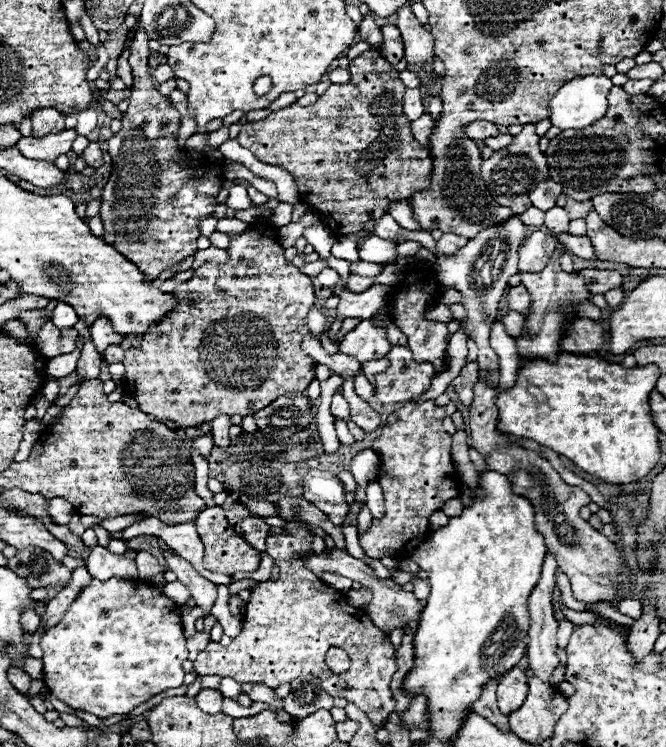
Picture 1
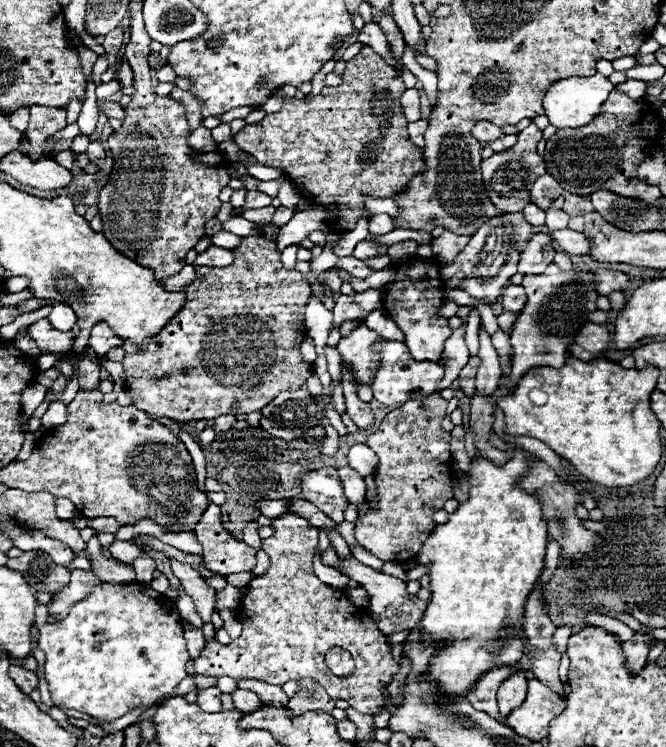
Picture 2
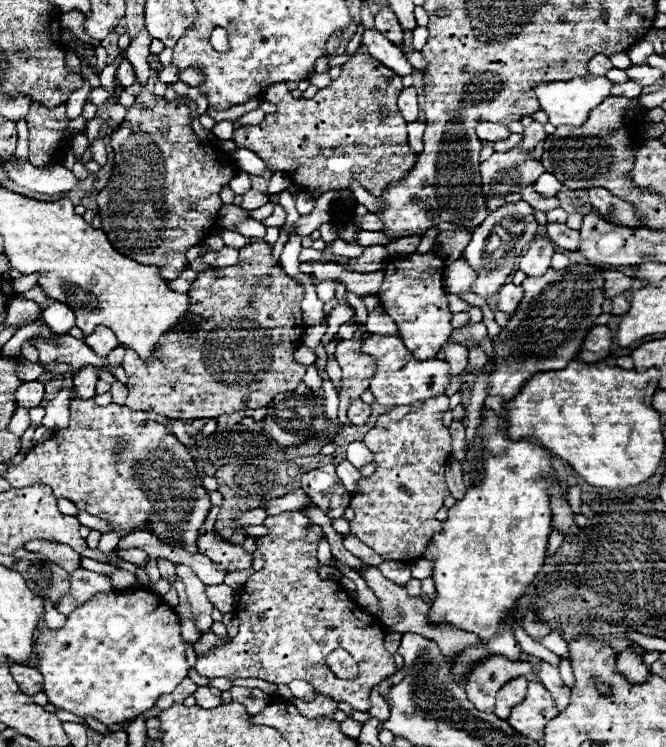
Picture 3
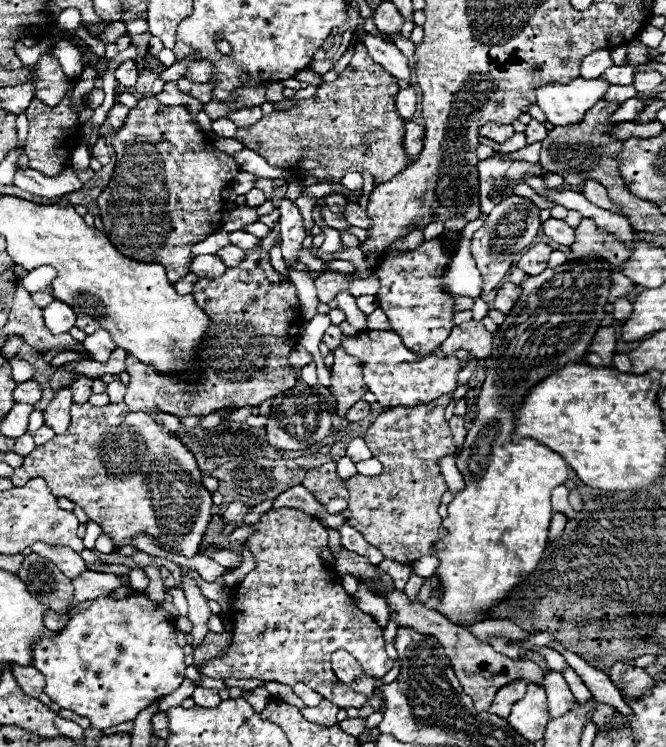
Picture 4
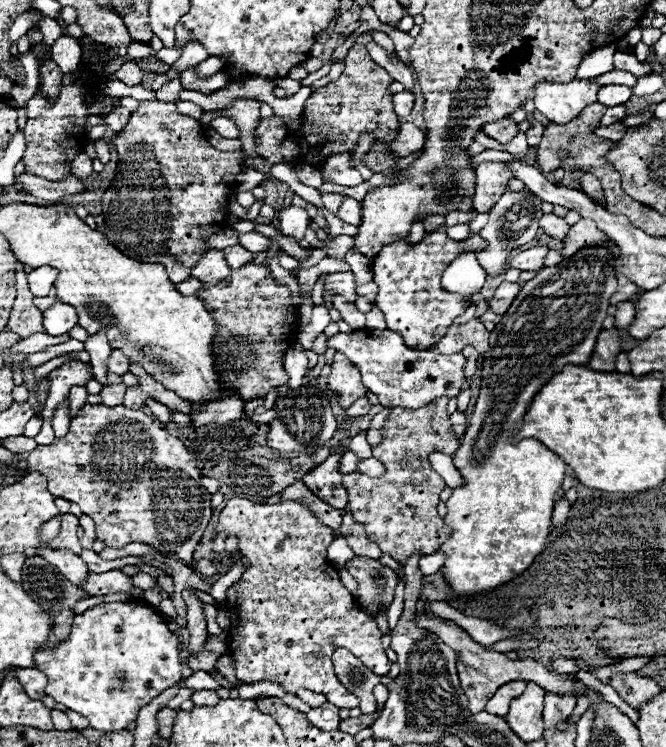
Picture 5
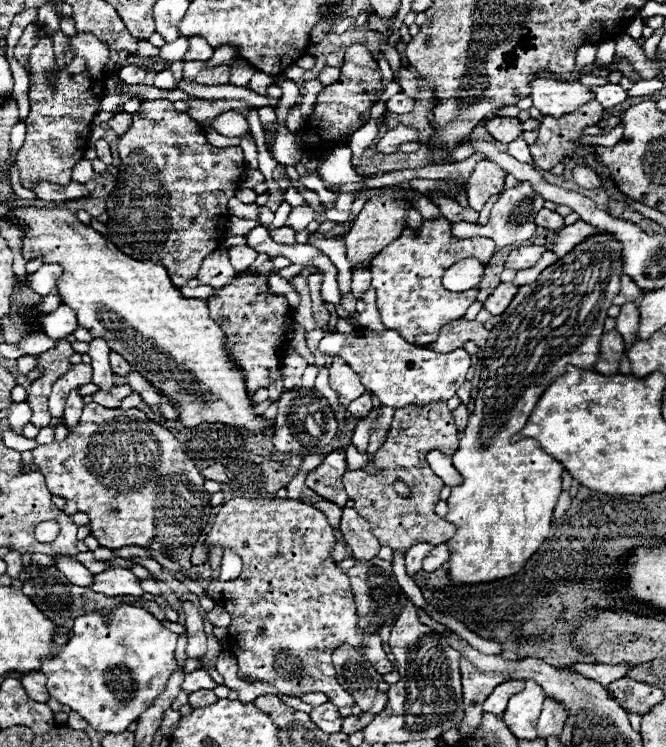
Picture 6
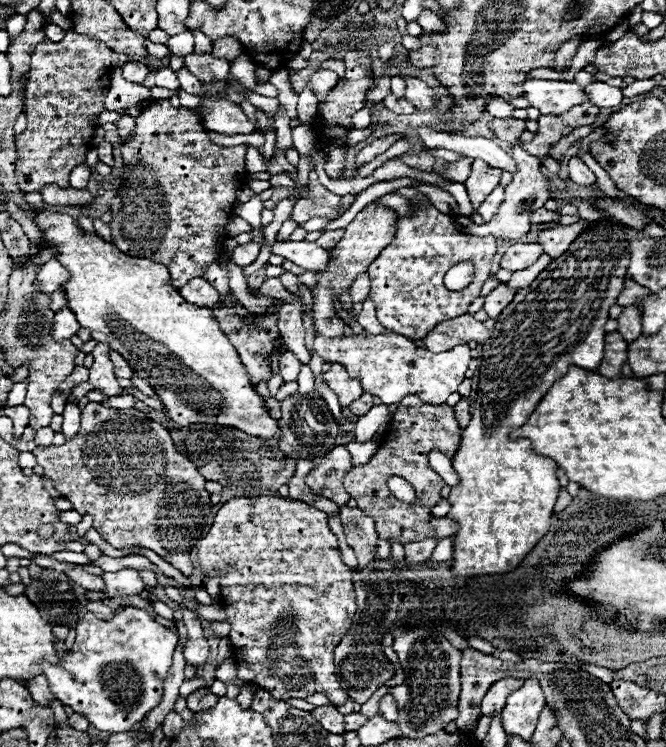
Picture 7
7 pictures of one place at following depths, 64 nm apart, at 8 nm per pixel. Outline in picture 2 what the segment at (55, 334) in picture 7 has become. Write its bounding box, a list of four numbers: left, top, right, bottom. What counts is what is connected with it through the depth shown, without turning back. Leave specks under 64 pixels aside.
[46,302,76,332]

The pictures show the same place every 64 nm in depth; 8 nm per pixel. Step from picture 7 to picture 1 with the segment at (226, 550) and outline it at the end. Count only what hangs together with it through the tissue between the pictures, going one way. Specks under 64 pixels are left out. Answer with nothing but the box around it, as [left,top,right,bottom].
[194,520,398,728]

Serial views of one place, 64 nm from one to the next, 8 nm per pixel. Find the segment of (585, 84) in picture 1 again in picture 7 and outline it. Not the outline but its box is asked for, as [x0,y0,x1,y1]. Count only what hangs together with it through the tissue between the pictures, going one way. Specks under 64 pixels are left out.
[524,80,586,114]

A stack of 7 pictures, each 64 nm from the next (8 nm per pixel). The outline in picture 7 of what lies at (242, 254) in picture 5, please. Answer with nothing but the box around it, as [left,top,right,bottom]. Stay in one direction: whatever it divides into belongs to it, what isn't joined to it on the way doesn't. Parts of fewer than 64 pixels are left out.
[232,242,260,266]

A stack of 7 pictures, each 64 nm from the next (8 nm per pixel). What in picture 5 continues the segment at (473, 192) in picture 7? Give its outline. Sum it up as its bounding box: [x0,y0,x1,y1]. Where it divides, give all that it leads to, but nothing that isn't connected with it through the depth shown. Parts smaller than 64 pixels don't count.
[472,162,512,212]

